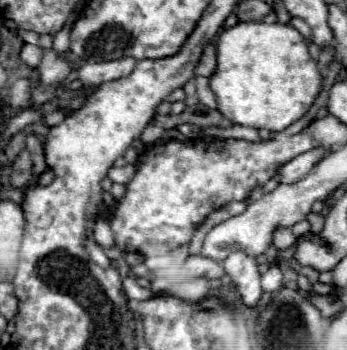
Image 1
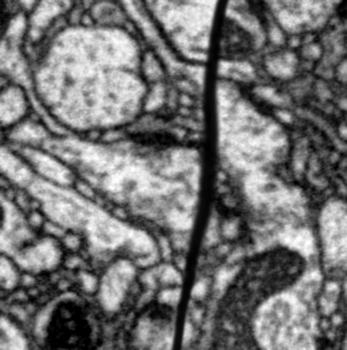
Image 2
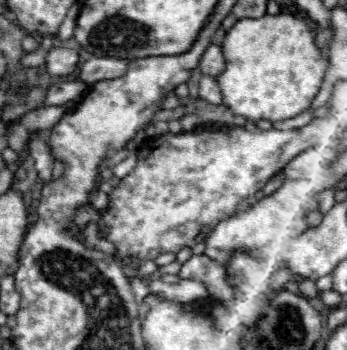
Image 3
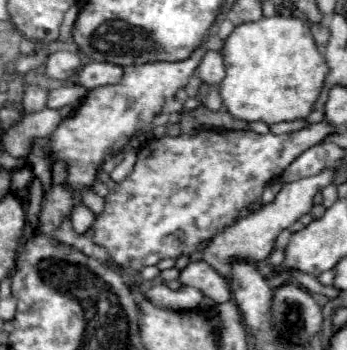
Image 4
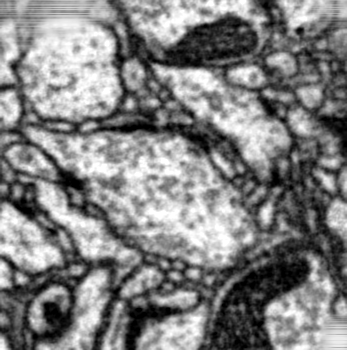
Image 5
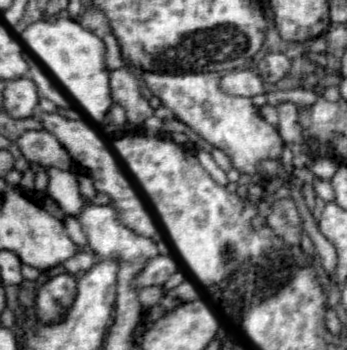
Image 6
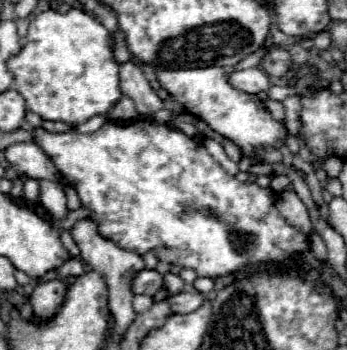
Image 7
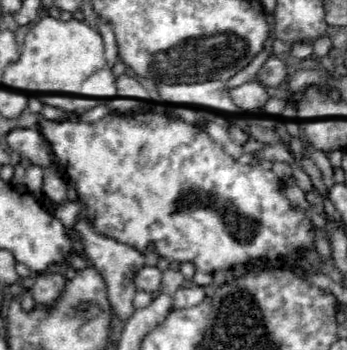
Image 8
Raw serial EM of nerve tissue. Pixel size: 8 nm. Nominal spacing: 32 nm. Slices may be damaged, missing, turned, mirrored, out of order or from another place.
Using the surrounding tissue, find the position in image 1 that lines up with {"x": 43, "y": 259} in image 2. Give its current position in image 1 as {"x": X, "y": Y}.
{"x": 310, "y": 257}

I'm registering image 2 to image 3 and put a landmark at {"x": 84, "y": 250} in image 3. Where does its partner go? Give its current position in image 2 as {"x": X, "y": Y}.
{"x": 253, "y": 252}

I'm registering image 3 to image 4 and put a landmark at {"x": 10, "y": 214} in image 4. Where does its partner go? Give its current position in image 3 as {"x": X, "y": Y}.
{"x": 12, "y": 209}

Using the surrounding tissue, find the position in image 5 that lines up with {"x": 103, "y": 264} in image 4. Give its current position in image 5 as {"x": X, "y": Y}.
{"x": 243, "y": 264}

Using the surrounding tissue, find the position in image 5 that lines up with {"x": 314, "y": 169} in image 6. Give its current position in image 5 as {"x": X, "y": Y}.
{"x": 321, "y": 163}

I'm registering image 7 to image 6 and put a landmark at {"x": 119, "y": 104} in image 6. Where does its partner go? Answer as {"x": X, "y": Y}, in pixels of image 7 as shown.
{"x": 129, "y": 95}

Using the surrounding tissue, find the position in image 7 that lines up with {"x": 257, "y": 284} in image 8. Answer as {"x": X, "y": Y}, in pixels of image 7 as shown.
{"x": 256, "y": 292}

